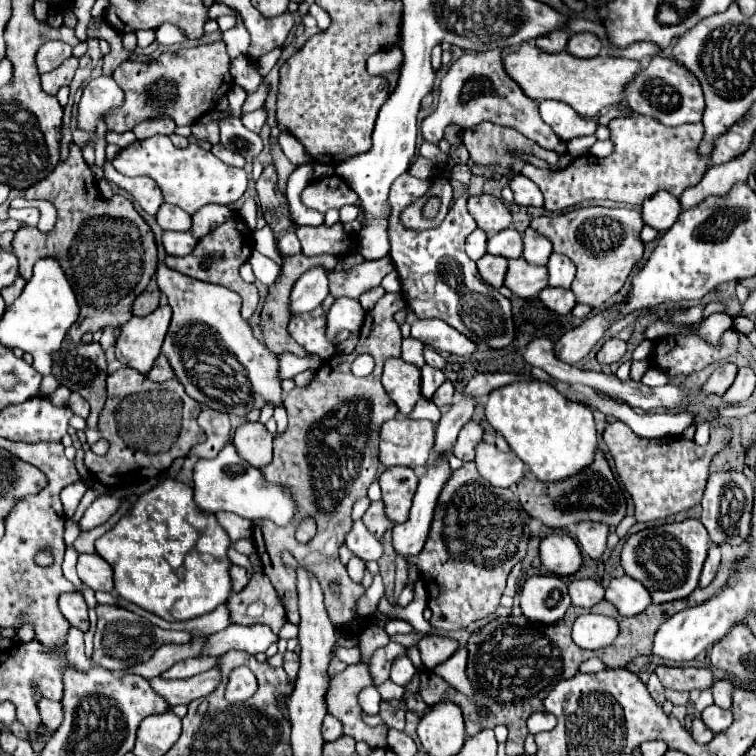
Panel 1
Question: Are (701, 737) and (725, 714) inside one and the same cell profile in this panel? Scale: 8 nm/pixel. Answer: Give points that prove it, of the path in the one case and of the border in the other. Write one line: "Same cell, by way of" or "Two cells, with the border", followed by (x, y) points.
Two cells, with the border (701, 717), (704, 720), (704, 723), (715, 734)

